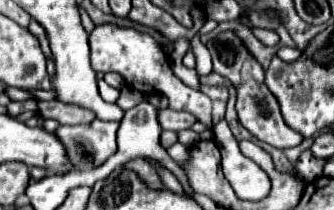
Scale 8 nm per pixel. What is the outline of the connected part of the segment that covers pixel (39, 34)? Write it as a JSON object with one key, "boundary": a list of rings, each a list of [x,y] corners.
{"boundary":[[[31,20],[28,29],[33,35],[38,38],[44,55],[46,57],[52,57],[49,42],[44,28],[42,28],[42,26],[40,26],[40,24],[38,24],[35,20]]]}

